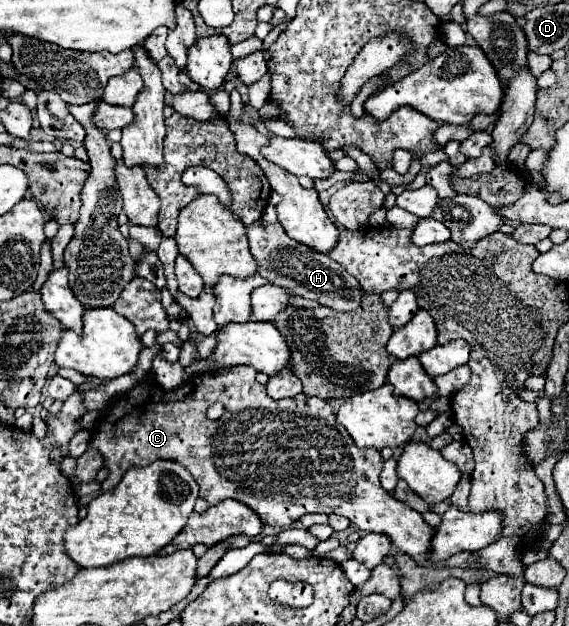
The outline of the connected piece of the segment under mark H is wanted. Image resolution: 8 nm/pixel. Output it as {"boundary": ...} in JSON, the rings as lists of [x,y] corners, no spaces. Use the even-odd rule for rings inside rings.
{"boundary":[[[259,221],[253,227],[247,227],[249,235],[249,247],[253,257],[259,263],[259,275],[269,279],[273,285],[285,287],[291,293],[317,301],[323,307],[329,307],[339,313],[355,311],[361,305],[363,289],[357,283],[357,279],[349,273],[341,271],[341,265],[337,265],[329,255],[313,253],[311,249],[305,249],[305,245],[297,245],[279,223],[267,225],[265,221]]]}

